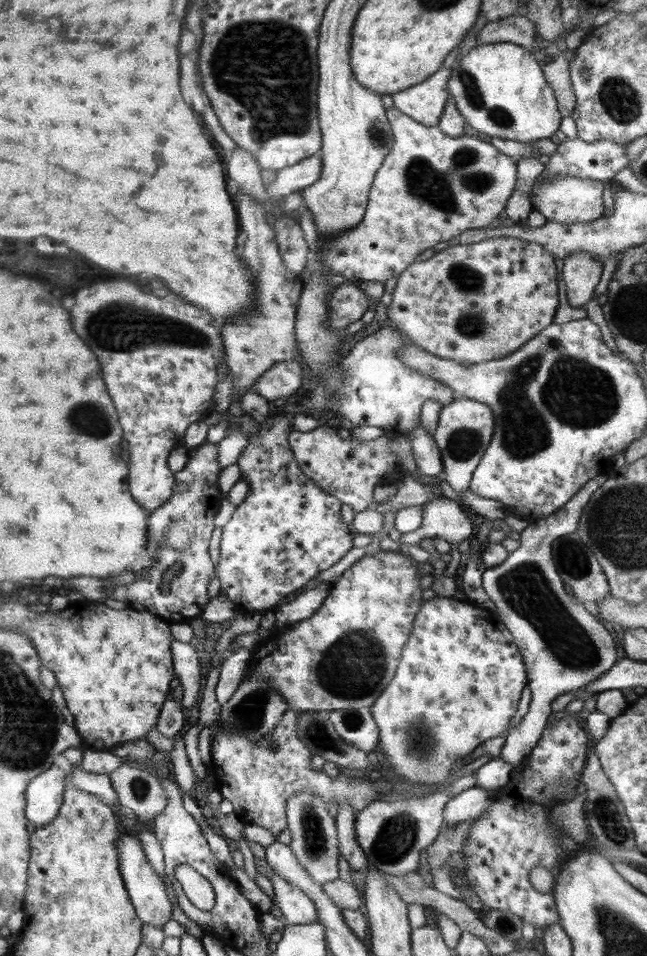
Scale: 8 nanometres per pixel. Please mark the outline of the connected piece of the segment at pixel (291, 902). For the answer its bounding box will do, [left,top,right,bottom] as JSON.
[270,873,318,925]

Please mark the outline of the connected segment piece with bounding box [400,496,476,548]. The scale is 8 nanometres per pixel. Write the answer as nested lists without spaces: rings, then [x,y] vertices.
[[[435,496],[422,506],[422,524],[412,532],[401,534],[400,543],[418,545],[422,539],[440,537],[451,547],[476,536],[475,525],[467,516],[467,509],[454,499]]]

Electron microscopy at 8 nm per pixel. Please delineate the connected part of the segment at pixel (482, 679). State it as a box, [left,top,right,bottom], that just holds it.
[370,595,528,791]

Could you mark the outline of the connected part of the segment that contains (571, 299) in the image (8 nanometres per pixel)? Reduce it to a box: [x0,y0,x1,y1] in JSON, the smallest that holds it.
[560,251,603,307]

